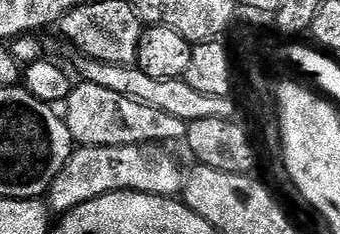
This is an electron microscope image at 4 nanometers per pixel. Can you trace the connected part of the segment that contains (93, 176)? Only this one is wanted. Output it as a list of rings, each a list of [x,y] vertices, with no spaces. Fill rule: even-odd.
[[[83,145],[74,148],[63,171],[55,175],[47,194],[47,204],[54,214],[64,215],[91,199],[108,193],[142,193],[156,197],[176,198],[185,188],[186,170],[173,157],[156,153],[156,148],[140,145],[95,147]]]

